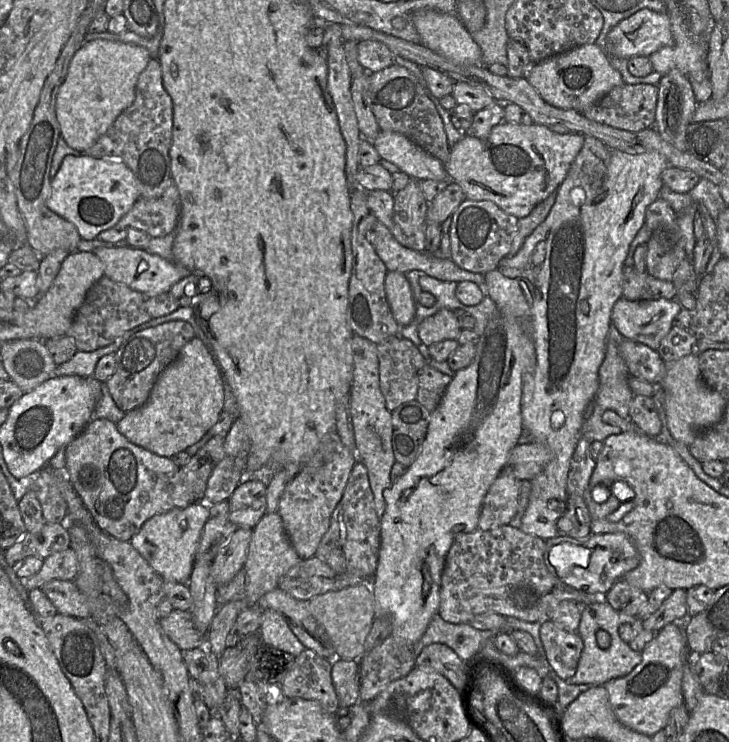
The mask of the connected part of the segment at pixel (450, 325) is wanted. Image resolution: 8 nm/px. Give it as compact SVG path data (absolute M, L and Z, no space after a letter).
M443 308L418 325L418 335L427 347L444 340L457 340L462 328L452 310Z

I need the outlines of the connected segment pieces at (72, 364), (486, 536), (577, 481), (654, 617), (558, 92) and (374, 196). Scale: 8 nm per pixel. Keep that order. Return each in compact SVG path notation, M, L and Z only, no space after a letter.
M123 336L117 338L108 346L99 348L92 352L77 351L67 362L57 365L55 377L63 375L77 375L81 377L93 377L97 362L107 354L116 353L123 344Z
M510 525L487 531L477 529L473 532L457 534L446 556L441 575L438 614L443 620L455 624L467 624L476 615L487 612L527 622L543 623L548 620L551 609L563 600L575 601L579 605L590 605L605 600L605 594L591 594L576 590L554 576L544 561L545 547L545 540Z
M581 437L573 453L567 478L568 496L583 496L595 469L596 460L590 455L592 441Z
M685 589L673 590L653 614L642 620L641 627L657 633L665 625L676 622L682 624L684 630L684 623L688 618L686 596Z
M596 43L579 46L534 63L526 78L548 104L579 113L596 104L613 88L625 84L619 71L610 64L606 52Z
M373 190L367 192L366 201L377 220L389 229L400 244L407 247L407 239L394 220L394 194L384 190Z

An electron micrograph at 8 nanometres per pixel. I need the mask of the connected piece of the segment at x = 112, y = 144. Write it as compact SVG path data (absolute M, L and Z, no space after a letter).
M151 57L138 77L133 103L114 120L107 131L85 153L94 157L114 158L123 161L132 170L139 183L140 198L159 198L171 181L169 150L172 142L172 127L172 99L163 85L161 64L156 57Z

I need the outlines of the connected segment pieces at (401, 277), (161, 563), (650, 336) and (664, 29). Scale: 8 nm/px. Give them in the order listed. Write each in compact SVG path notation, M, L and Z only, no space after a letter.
M388 271L385 277L385 293L394 319L400 327L415 318L416 302L405 274Z
M195 502L182 509L172 509L146 520L129 542L164 581L172 580L187 584L208 517L209 505L203 502Z
M621 297L613 306L611 319L624 338L658 350L681 309L677 299L628 300Z
M644 8L619 22L607 35L607 51L612 55L630 59L647 56L663 47L673 45L668 15Z

